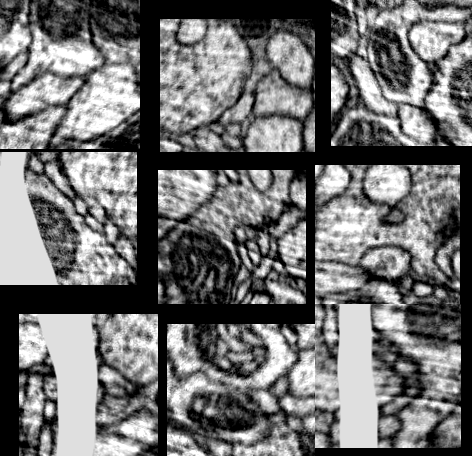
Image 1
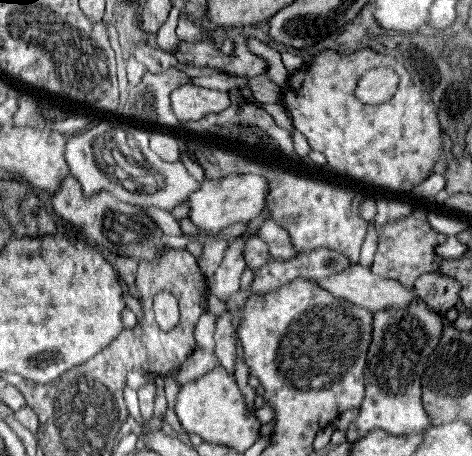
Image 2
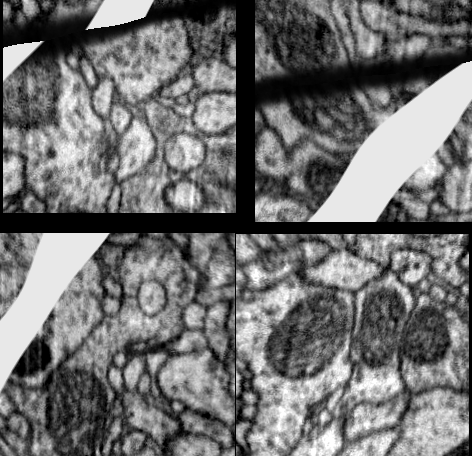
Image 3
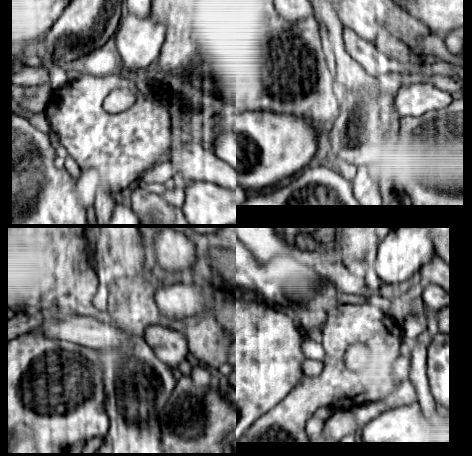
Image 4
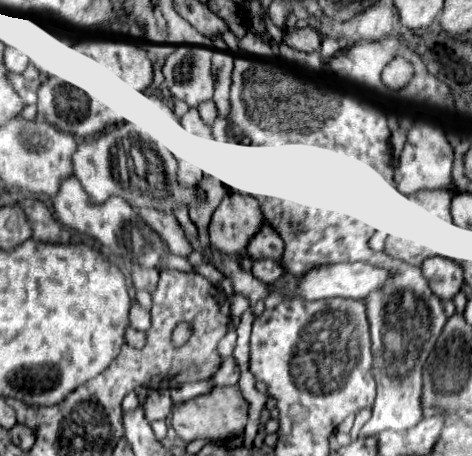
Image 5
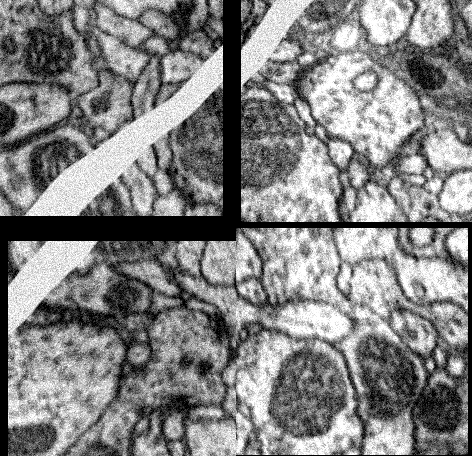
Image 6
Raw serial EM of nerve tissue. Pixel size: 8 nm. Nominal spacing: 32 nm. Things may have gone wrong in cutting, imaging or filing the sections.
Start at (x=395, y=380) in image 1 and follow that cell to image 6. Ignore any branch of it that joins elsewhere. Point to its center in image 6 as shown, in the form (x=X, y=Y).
(x=210, y=441)

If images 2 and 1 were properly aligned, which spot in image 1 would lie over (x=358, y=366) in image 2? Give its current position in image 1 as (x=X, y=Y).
(x=22, y=12)

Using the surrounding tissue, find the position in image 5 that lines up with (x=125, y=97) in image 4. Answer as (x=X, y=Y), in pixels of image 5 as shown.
(x=407, y=65)

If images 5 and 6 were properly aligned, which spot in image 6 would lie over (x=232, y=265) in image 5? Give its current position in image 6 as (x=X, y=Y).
(x=228, y=299)

